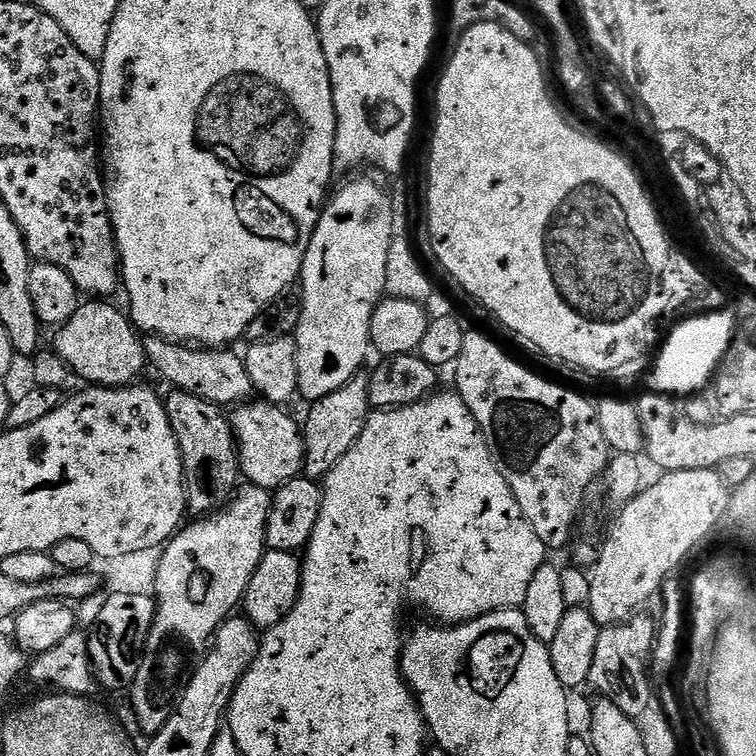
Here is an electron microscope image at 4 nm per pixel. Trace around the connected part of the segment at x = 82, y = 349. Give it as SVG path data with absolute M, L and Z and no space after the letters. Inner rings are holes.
M96 298L81 303L80 309L66 323L59 325L54 350L59 356L92 386L122 388L131 386L141 379L146 357L144 340L131 319L112 305Z

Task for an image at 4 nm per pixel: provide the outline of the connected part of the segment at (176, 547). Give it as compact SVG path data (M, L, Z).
M241 487L234 498L227 501L224 507L228 508L221 507L197 519L200 520L197 524L189 523L181 527L180 531L163 545L154 593L156 617L148 641L142 646L138 674L130 689L136 724L142 731L148 732L147 734L160 732L162 726L166 726L186 686L190 686L190 678L196 673L196 667L204 661L204 655L209 650L213 636L220 629L221 624L235 613L232 611L235 608L237 611L238 605L243 601L246 586L250 586L250 578L254 578L254 570L258 570L258 562L262 562L266 551L264 535L268 508L271 504L269 489Z

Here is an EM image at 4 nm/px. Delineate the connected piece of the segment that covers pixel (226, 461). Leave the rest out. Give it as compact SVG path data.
M172 390L169 393L164 400L164 409L182 450L188 512L211 513L217 505L227 501L237 491L236 479L239 481L242 476L240 457L236 454L236 440L232 436L229 417L221 405L211 404L185 392Z

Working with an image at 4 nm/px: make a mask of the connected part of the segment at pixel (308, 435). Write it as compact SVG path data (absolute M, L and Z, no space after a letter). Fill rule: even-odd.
M358 374L342 386L342 390L334 390L334 394L326 394L326 398L311 401L308 417L302 420L304 433L304 471L309 480L323 481L325 476L346 458L350 446L358 442L368 417L373 411L370 402L370 382L368 376Z

